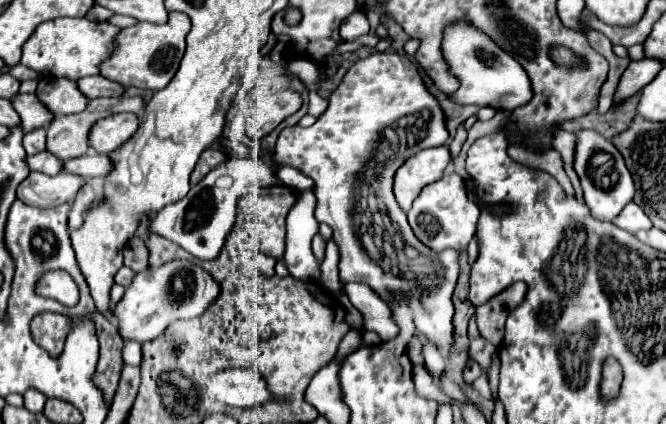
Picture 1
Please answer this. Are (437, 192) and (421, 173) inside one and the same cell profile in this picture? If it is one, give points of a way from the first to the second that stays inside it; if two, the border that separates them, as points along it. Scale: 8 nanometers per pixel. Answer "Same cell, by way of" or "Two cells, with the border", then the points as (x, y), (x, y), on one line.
Two cells, with the border (407, 213), (411, 209), (413, 202), (417, 199), (417, 196), (429, 184), (440, 180), (444, 173), (448, 171)

